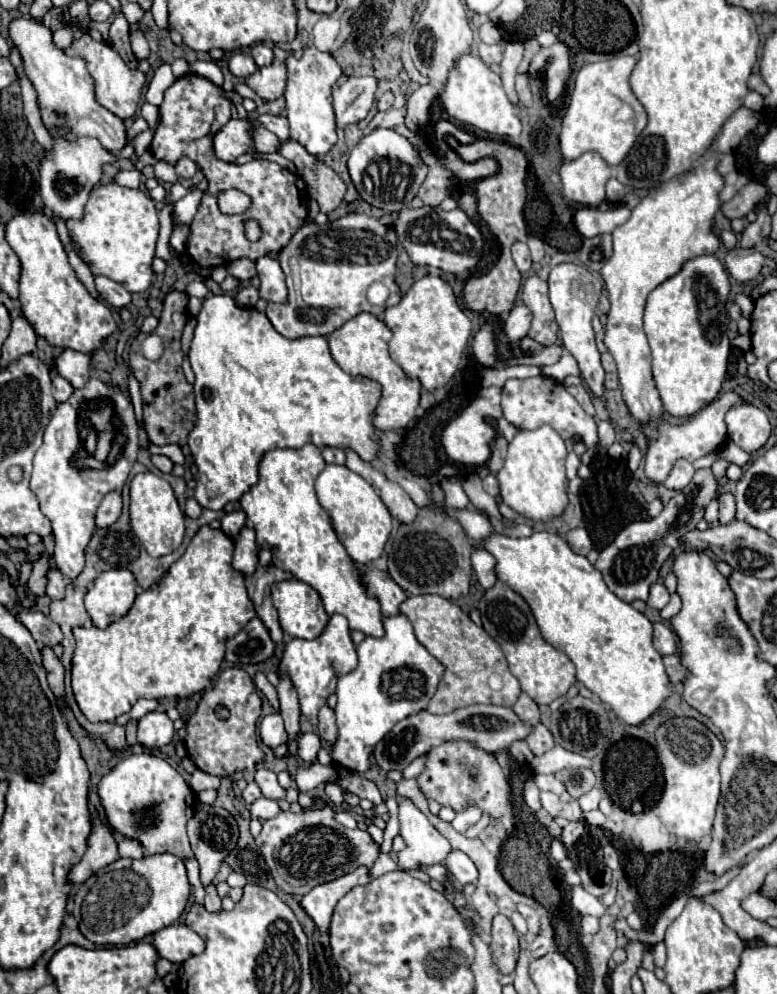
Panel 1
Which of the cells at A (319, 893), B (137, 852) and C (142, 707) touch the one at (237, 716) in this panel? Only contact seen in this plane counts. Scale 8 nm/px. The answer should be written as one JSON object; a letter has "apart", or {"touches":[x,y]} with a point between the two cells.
{"A":"apart","B":"apart","C":"apart"}

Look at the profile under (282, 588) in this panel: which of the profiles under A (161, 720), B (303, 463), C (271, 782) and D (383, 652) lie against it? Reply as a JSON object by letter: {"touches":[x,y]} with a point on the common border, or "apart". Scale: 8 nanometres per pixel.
{"A":"apart","B":{"touches":[315,590]},"C":"apart","D":"apart"}

